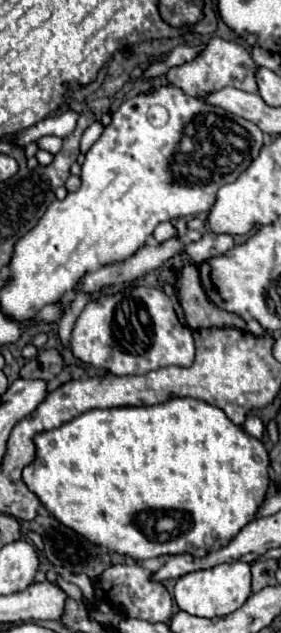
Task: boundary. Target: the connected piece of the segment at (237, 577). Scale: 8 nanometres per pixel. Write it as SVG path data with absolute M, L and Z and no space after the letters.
M223 563L211 569L193 571L179 577L175 585L175 601L181 611L195 615L195 617L223 617L231 611L237 611L251 595L251 571L249 563Z

